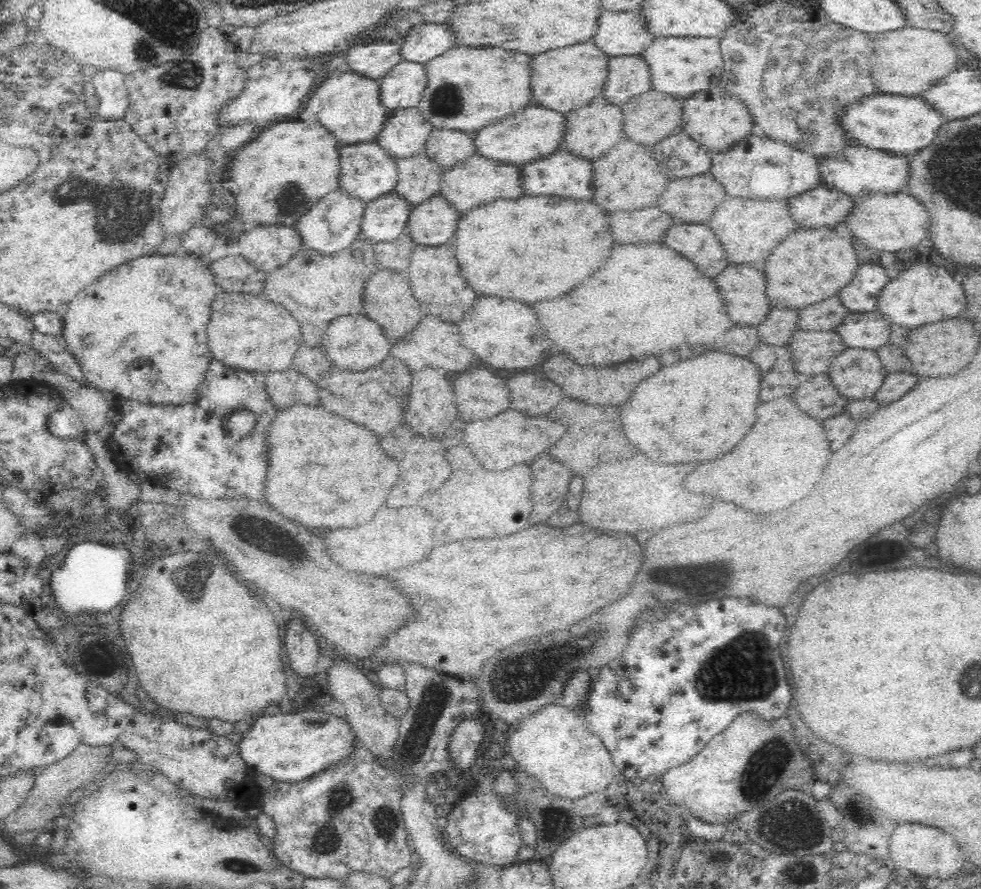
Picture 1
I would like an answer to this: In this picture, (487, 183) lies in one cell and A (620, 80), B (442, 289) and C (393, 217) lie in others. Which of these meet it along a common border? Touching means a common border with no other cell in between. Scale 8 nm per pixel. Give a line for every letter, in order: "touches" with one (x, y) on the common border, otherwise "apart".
A: apart
B: apart
C: apart

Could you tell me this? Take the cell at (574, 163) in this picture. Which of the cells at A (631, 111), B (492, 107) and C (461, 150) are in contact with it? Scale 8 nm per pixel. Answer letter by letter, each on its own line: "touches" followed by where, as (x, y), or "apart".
A: apart
B: apart
C: apart

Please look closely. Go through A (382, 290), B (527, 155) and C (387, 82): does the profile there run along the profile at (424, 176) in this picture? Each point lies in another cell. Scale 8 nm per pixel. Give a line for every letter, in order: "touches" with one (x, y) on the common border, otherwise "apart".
A: apart
B: apart
C: apart

